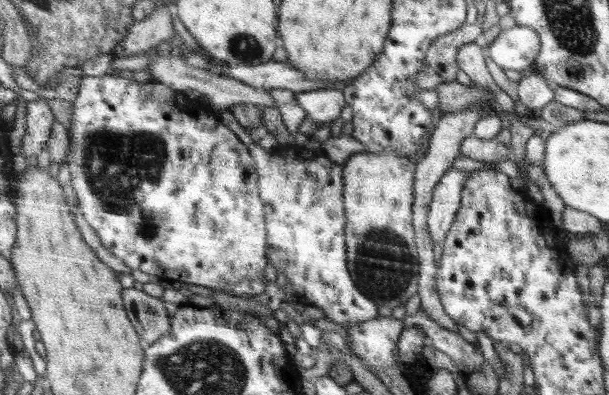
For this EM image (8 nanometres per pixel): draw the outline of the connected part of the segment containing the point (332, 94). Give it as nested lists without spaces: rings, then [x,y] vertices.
[[[322,88],[297,93],[297,102],[317,123],[334,121],[340,117],[346,106],[344,94],[337,88]]]

